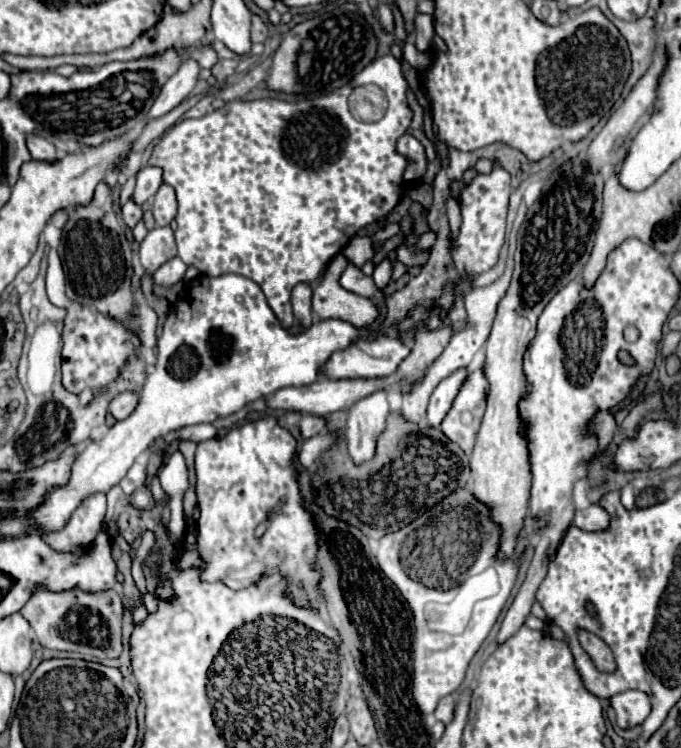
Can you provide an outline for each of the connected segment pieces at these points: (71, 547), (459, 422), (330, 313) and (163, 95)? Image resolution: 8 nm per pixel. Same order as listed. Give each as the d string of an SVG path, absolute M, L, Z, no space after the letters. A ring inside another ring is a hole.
M97 492L87 496L79 508L71 514L69 522L61 530L43 532L41 538L55 550L55 552L69 552L81 554L89 548L95 536L103 530L103 520L107 512L107 496Z
M483 366L469 372L459 388L459 394L447 412L441 432L469 456L475 444L475 436L485 414L485 400L489 392L489 382L485 378Z
M343 254L329 262L321 282L313 288L313 312L319 318L339 318L355 328L367 328L377 320L379 310L369 298L351 294L339 284L347 264L349 260Z
M185 60L181 64L181 68L161 88L155 104L151 106L151 110L147 114L147 120L161 118L163 114L167 114L175 106L179 106L189 96L189 92L193 90L193 86L197 84L197 74L199 74L197 62L195 60Z

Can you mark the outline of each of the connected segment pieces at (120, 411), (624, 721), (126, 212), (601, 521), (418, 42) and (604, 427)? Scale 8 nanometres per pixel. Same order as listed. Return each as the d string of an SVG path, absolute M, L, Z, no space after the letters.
M123 392L109 404L109 412L117 420L125 420L135 410L137 404L139 404L139 396L135 392Z
M625 690L609 698L611 708L617 714L617 724L621 728L635 728L643 724L647 714L651 712L651 702L649 696L641 690Z
M131 200L121 208L121 214L123 214L123 222L125 222L127 228L135 228L135 224L137 224L137 222L141 220L141 216L143 216L141 208L139 208L135 202L131 202Z
M597 504L575 512L575 520L573 520L573 524L581 530L605 530L607 522L609 522L609 514Z
M427 14L415 16L415 46L419 52L427 52L435 42L435 26L433 18Z
M603 412L603 414L597 414L595 420L593 420L593 432L597 434L599 438L599 448L605 450L613 438L613 432L617 430L617 424L615 424L615 418L611 412Z

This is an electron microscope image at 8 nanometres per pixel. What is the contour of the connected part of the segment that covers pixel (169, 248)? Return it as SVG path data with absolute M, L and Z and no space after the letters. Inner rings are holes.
M169 226L153 228L147 234L147 238L141 242L139 256L141 256L141 266L149 274L153 274L163 262L167 262L173 256L177 256L177 246L175 246L173 230Z

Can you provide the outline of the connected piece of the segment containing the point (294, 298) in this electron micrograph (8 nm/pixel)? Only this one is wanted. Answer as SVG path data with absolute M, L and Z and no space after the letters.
M297 284L291 292L291 304L293 304L293 314L299 320L301 326L309 328L313 322L313 314L311 314L311 284Z

